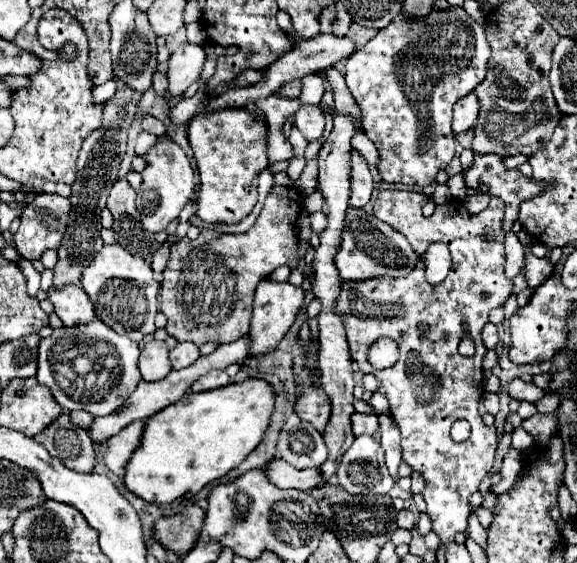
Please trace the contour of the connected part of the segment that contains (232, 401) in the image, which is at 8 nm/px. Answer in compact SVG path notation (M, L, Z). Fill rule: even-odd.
M245 379L241 383L229 383L227 387L183 395L177 403L145 421L143 439L125 465L125 487L153 505L169 505L185 495L197 495L207 483L221 479L227 471L237 467L259 445L267 431L273 403L275 395L263 379Z

